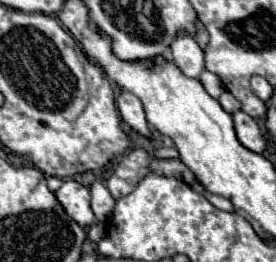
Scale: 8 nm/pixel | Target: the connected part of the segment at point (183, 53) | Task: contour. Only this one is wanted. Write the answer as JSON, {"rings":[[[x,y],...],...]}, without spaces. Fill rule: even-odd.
{"rings":[[[188,31],[176,33],[176,39],[170,45],[170,57],[188,77],[198,77],[204,69],[204,53]]]}

